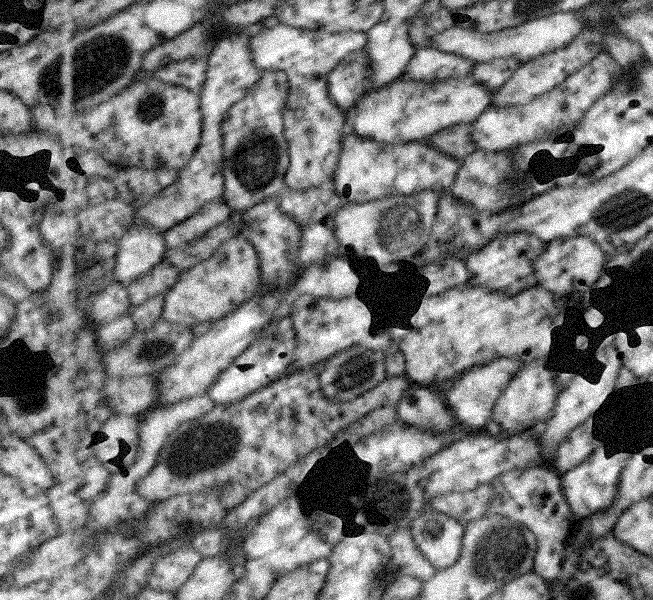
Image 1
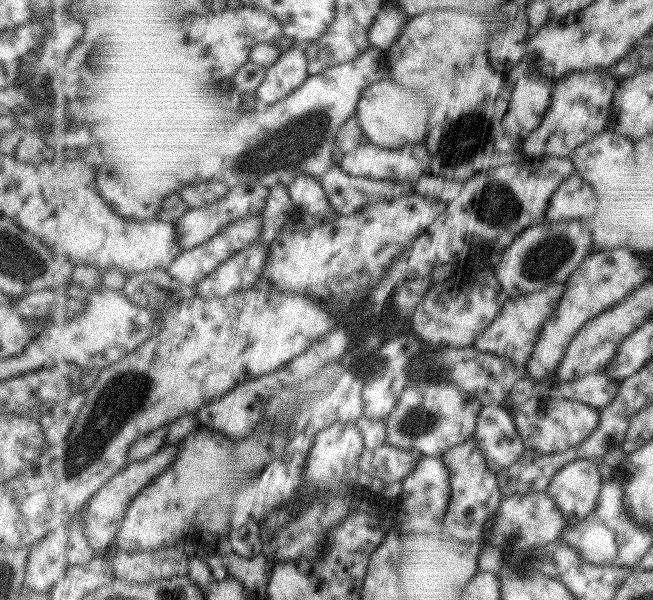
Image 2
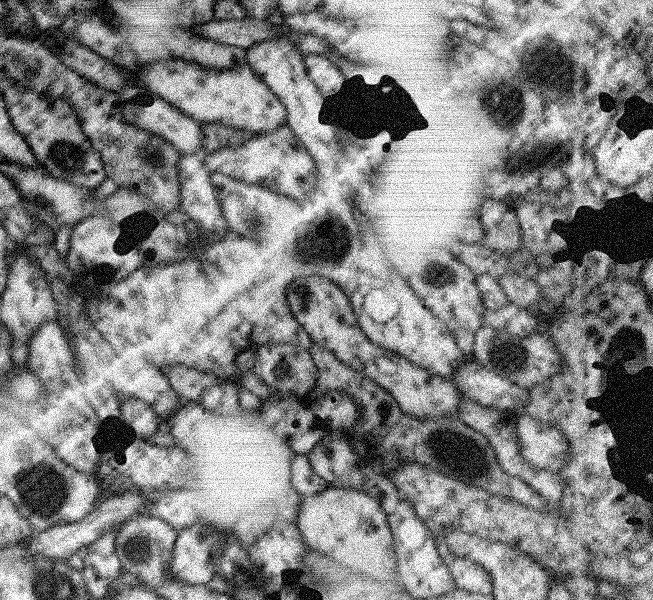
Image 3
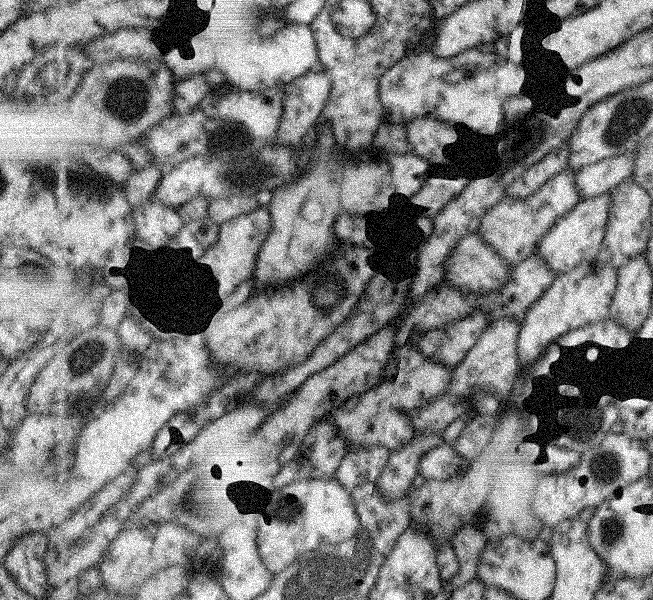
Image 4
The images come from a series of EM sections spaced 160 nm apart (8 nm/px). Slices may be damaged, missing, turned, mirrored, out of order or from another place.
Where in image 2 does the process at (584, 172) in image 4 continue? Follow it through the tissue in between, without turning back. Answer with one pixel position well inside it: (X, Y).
(576, 200)

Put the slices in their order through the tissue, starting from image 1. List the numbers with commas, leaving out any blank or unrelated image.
1, 3, 4, 2

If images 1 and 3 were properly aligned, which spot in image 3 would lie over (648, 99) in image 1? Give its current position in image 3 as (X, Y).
(10, 95)

